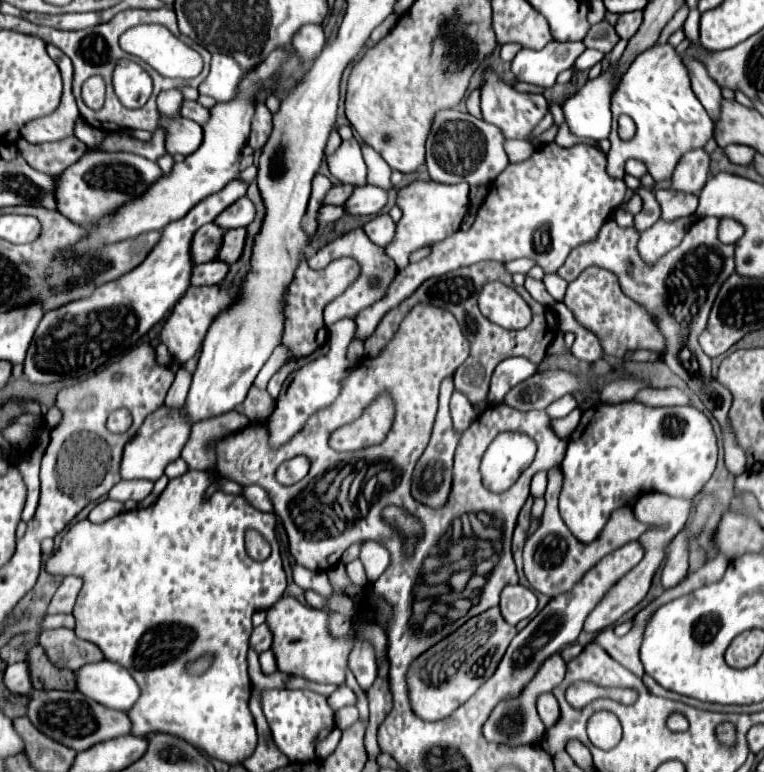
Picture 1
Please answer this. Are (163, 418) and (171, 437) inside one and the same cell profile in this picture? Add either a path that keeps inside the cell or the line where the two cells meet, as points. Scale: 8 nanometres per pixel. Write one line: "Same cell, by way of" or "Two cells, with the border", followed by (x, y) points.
Same cell, by way of (169, 434)

